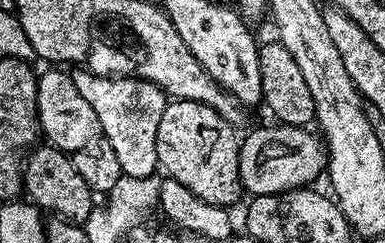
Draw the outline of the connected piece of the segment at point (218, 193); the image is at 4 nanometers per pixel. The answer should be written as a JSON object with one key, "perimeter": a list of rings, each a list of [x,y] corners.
{"perimeter":[[[170,99],[163,110],[163,118],[159,118],[159,130],[155,138],[155,150],[160,171],[168,179],[183,182],[191,194],[203,198],[203,202],[211,202],[220,208],[233,206],[240,196],[241,187],[241,146],[238,129],[217,113],[211,106],[194,100]]]}

